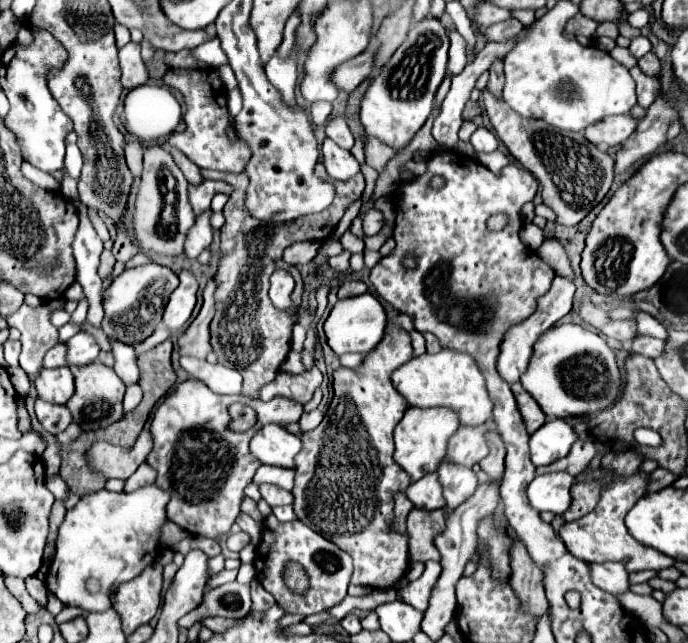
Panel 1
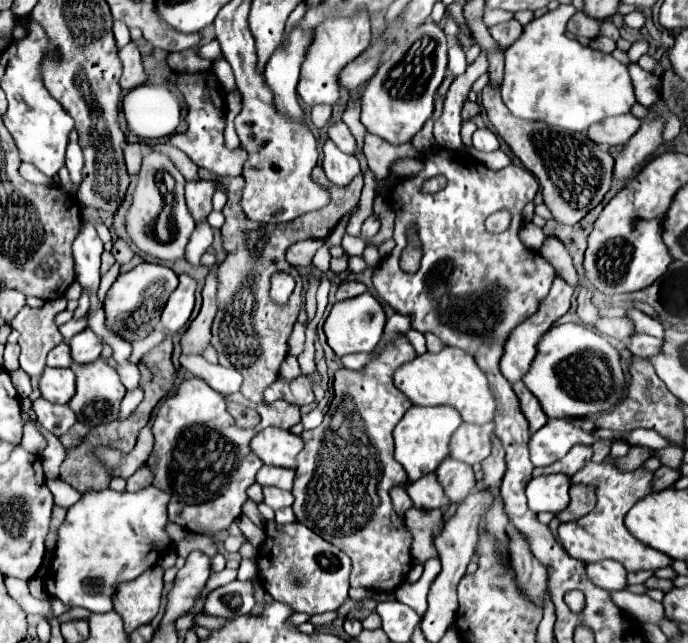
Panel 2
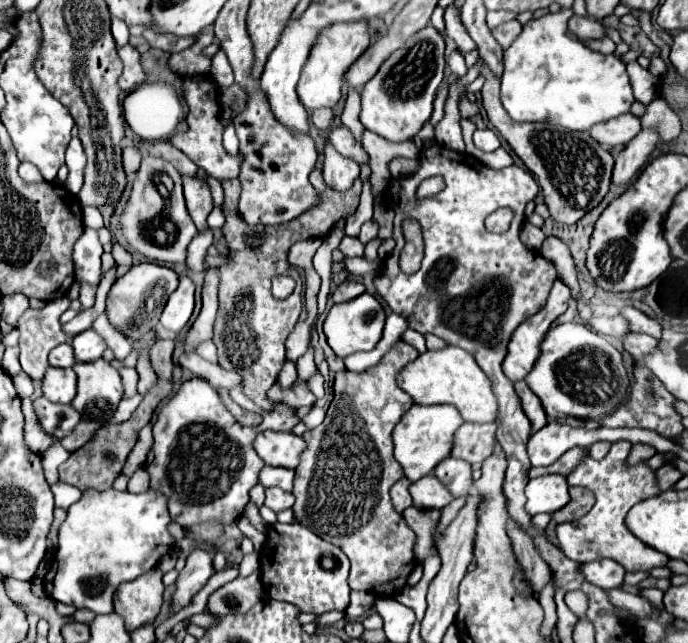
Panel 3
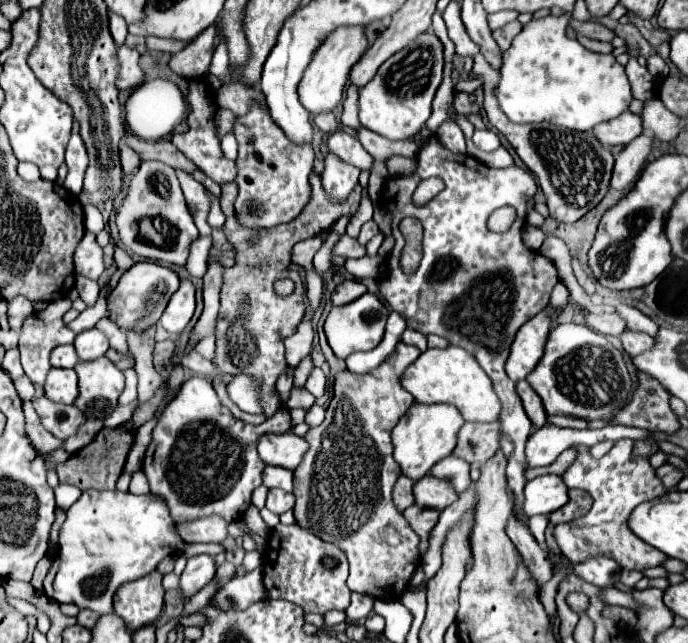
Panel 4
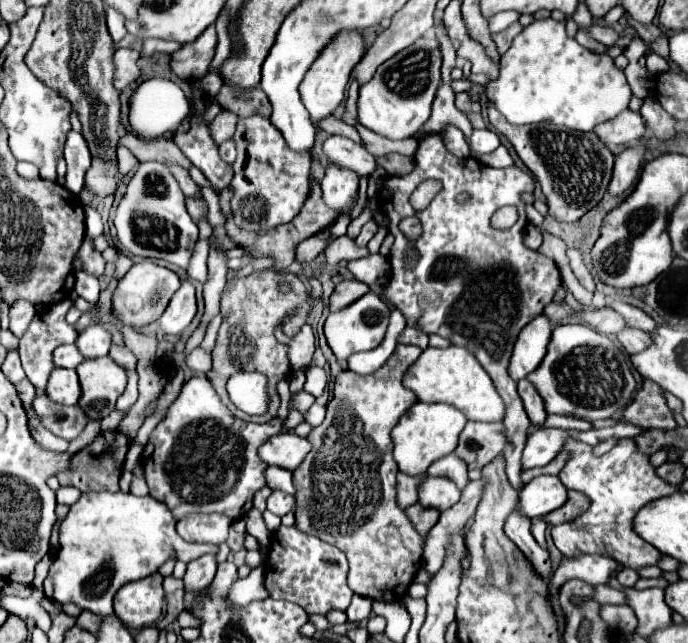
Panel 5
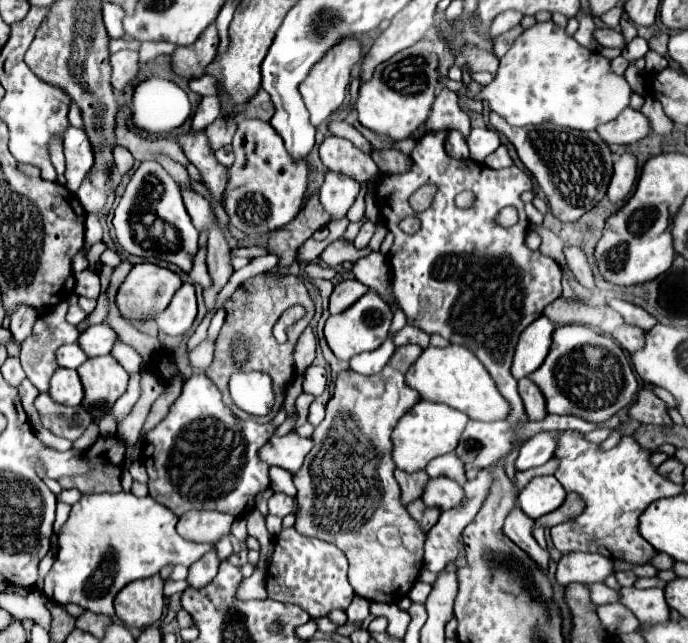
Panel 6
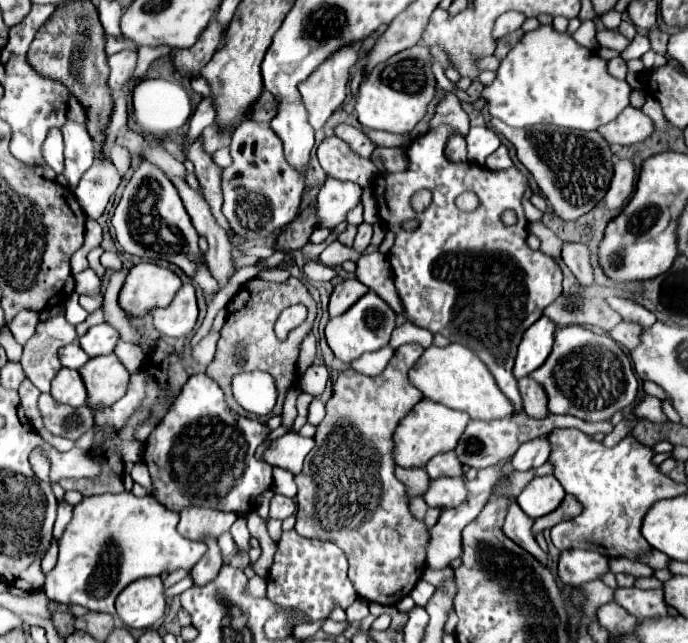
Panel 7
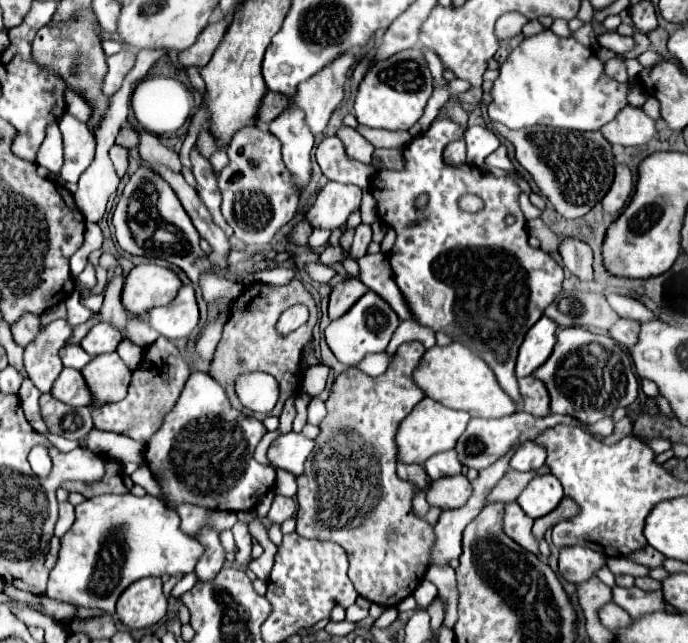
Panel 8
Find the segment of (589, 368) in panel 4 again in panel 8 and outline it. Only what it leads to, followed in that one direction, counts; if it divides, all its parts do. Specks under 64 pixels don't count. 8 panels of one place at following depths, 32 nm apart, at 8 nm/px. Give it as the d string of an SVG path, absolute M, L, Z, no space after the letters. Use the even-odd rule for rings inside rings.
M564 328L558 332L556 346L550 358L534 372L538 380L542 380L550 392L550 412L552 414L568 414L578 418L584 424L594 424L604 416L612 416L612 412L620 406L630 406L638 396L638 378L632 368L632 358L624 352L610 336L594 334L584 328Z

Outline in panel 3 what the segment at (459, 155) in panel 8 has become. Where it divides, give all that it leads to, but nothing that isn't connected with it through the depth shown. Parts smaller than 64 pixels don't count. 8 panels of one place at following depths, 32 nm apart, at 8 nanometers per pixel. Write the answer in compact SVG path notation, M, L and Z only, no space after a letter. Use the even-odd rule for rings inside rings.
M472 66L468 70L468 74L464 78L460 78L458 82L454 82L450 86L450 98L446 102L446 114L442 118L442 122L436 124L434 132L436 132L436 142L442 144L448 150L454 152L464 152L464 140L462 140L462 130L460 130L460 114L458 114L458 100L464 94L464 84L472 82L474 78L478 78L478 66Z

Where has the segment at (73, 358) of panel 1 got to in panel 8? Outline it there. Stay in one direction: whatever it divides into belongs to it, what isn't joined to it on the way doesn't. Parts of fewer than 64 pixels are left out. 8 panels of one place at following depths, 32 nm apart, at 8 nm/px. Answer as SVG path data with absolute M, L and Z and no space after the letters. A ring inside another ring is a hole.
M96 324L84 336L80 346L90 356L98 356L98 354L104 354L104 352L114 352L120 342L122 342L122 332L118 328L114 328L112 324Z

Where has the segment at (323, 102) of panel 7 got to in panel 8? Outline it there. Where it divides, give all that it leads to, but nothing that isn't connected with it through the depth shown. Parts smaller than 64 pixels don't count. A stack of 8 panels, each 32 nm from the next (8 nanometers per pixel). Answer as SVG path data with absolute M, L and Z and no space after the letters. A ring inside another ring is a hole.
M352 54L340 56L336 64L330 64L330 68L324 68L324 72L298 86L292 104L304 112L304 120L314 136L324 132L332 112L344 98L344 82L352 64Z

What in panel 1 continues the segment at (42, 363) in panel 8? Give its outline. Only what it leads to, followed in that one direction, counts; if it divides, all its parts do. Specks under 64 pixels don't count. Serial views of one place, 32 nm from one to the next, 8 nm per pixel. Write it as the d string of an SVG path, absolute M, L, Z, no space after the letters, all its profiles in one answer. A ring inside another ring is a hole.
M52 300L46 302L46 306L30 308L28 304L22 304L18 312L8 316L8 326L14 326L22 332L20 344L20 366L28 376L38 376L42 372L42 362L46 352L58 344L58 328L50 322L50 316L54 310L64 308L66 300Z

